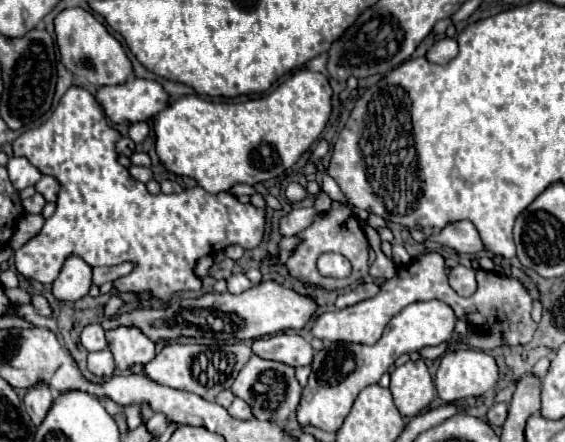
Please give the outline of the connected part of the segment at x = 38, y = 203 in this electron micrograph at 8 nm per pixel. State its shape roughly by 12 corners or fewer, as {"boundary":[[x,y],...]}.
{"boundary":[[41,194],[23,200],[25,214],[41,214],[45,200]]}

